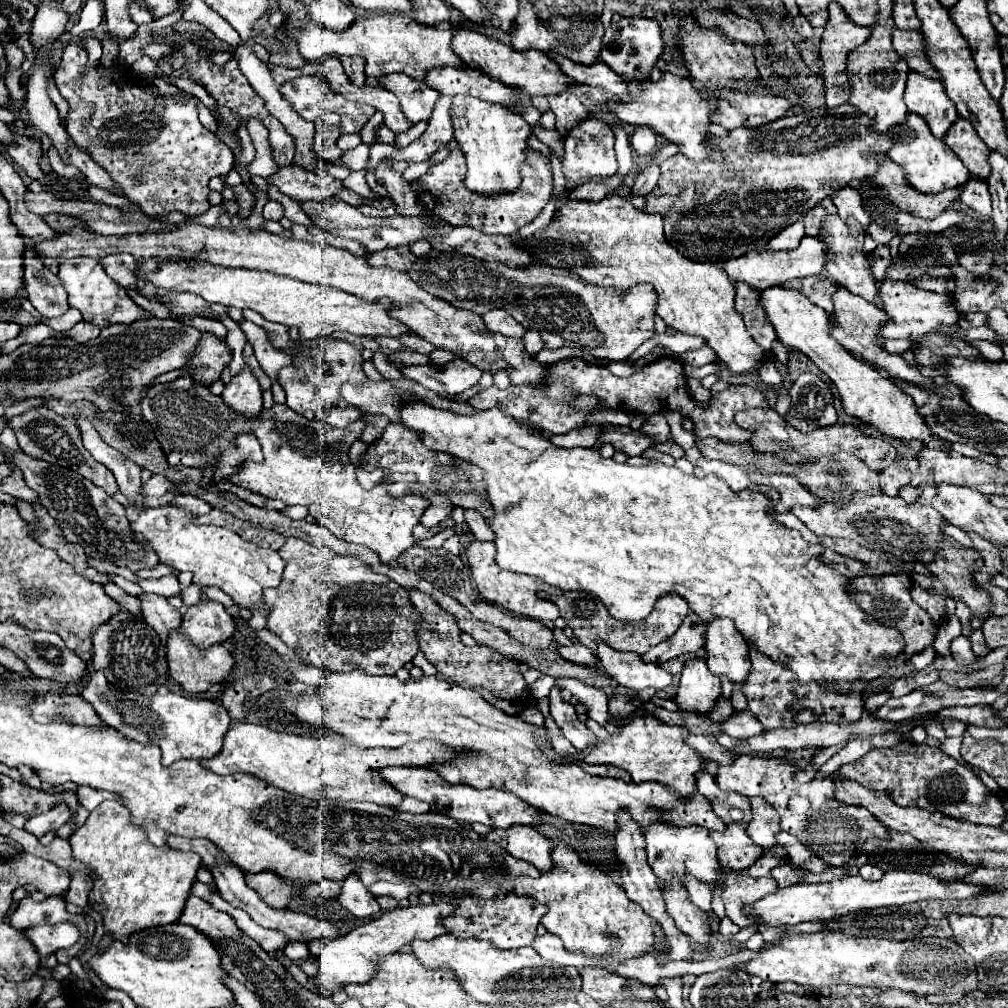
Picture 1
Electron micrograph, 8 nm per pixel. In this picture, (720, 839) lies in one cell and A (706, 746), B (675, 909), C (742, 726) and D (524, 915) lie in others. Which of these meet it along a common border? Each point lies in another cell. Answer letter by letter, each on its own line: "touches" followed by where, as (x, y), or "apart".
A: apart
B: apart
C: apart
D: apart

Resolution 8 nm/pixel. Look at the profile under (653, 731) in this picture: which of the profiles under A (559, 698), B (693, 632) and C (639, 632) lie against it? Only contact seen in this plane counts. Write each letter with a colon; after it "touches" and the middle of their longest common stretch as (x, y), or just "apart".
A: touches (590, 748)
B: apart
C: apart

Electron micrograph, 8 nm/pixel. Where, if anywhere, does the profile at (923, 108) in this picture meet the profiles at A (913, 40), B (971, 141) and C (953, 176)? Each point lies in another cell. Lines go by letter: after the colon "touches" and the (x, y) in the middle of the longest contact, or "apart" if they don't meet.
A: touches (924, 75)
B: touches (949, 128)
C: touches (927, 126)

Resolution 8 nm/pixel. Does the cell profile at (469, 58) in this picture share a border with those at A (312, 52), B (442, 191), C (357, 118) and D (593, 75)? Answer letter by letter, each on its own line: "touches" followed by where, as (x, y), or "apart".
A: touches (455, 52)
B: apart
C: apart
D: touches (561, 69)

